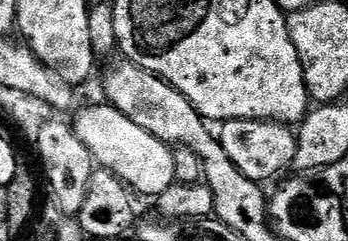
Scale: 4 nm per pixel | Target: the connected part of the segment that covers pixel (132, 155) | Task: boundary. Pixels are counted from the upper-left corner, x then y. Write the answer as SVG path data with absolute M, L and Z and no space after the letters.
M109 105L86 107L72 119L74 132L84 141L88 153L101 170L111 171L122 180L131 192L157 197L164 194L176 182L174 178L174 153L167 144L162 143L148 129L128 121L124 113Z

